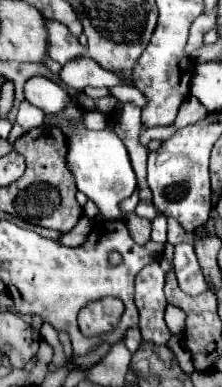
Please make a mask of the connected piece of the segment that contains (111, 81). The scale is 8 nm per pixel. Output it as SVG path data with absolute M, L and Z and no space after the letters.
M87 55L65 63L59 71L59 77L61 77L61 83L71 89L85 89L87 85L113 87L121 83L121 79L115 73L105 71L99 63L93 63L93 59L89 59Z

